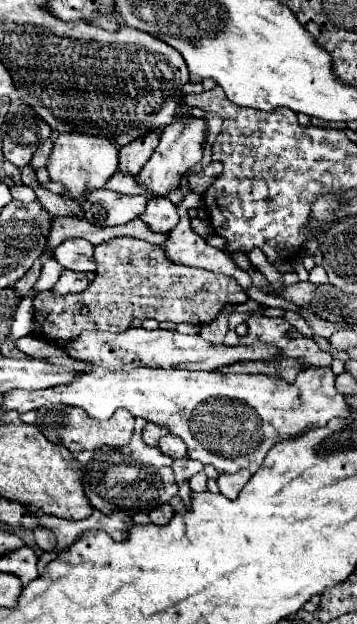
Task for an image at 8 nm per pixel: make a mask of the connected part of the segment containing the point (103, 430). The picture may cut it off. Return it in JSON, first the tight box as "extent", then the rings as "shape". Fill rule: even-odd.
{"extent":[35,406,135,454],"shape":[[[45,406],[43,410],[37,410],[35,424],[53,444],[61,444],[67,450],[71,450],[73,454],[77,454],[83,450],[95,450],[99,446],[119,448],[119,446],[127,444],[133,436],[133,422],[135,422],[135,418],[131,414],[127,414],[127,410],[117,410],[111,420],[95,422],[95,420],[87,418],[87,414],[83,414],[83,410],[75,410],[71,406]]]}

